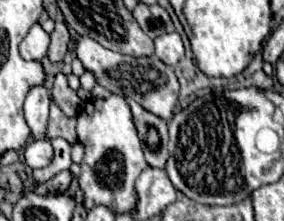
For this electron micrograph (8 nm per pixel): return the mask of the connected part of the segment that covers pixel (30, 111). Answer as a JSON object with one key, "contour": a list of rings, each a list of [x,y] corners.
{"contour":[[[44,85],[30,87],[24,103],[24,117],[28,127],[32,129],[34,139],[44,139],[46,125],[48,125],[48,107],[50,107],[48,89]]]}

